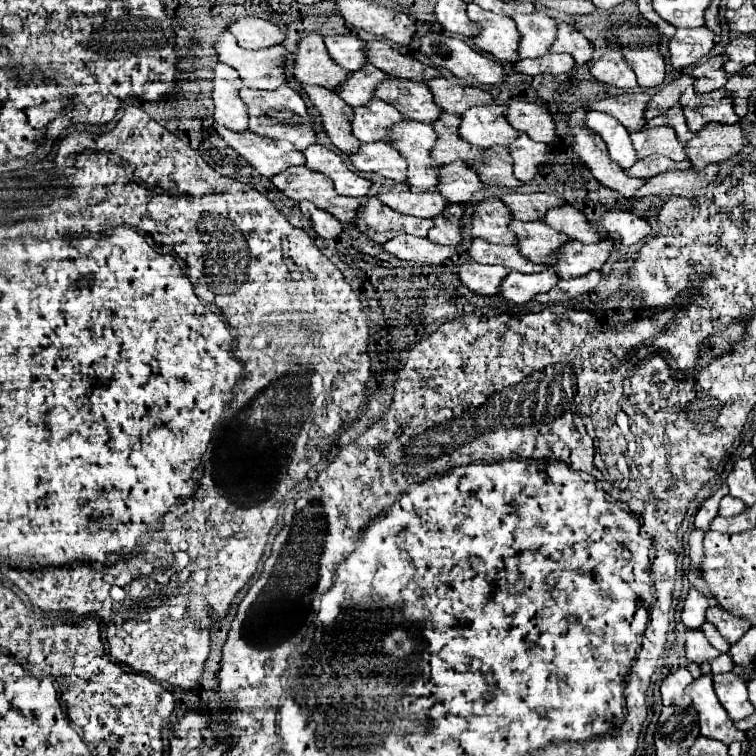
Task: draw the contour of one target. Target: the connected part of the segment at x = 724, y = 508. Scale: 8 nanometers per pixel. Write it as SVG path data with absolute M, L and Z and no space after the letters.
M726 495L726 497L720 501L718 515L722 515L722 517L732 517L732 515L742 513L744 509L746 509L746 505L744 505L740 499L736 499L736 497L732 497L732 495Z

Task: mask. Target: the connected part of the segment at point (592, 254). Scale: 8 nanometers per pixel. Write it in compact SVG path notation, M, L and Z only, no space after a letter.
M604 239L600 243L584 245L580 241L568 241L564 249L558 253L558 263L554 265L558 269L558 275L562 279L572 279L590 273L592 269L602 269L602 265L608 261L610 253L614 249L612 239Z

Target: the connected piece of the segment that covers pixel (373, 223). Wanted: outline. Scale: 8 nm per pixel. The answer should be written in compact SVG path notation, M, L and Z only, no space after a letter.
M376 197L362 199L362 207L358 209L358 215L354 219L358 229L366 233L372 241L392 239L398 231L410 233L416 237L428 237L428 229L432 229L432 219L418 219L412 215L402 215L380 203Z

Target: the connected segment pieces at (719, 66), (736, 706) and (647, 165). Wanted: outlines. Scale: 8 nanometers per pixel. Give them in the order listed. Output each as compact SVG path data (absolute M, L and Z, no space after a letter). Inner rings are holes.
M718 55L718 57L710 57L706 63L696 65L692 69L692 77L694 77L694 89L696 93L710 93L716 89L722 89L728 81L728 73L724 71L724 63L728 61L726 55Z
M734 673L714 675L714 691L726 709L726 713L736 721L754 713L752 703L748 701L746 683L740 681Z
M646 157L646 159L640 159L636 161L636 165L632 169L628 169L626 173L632 175L632 177L640 177L640 179L648 179L652 175L658 175L662 171L674 171L674 169L692 169L692 163L690 161L672 161L668 157Z

